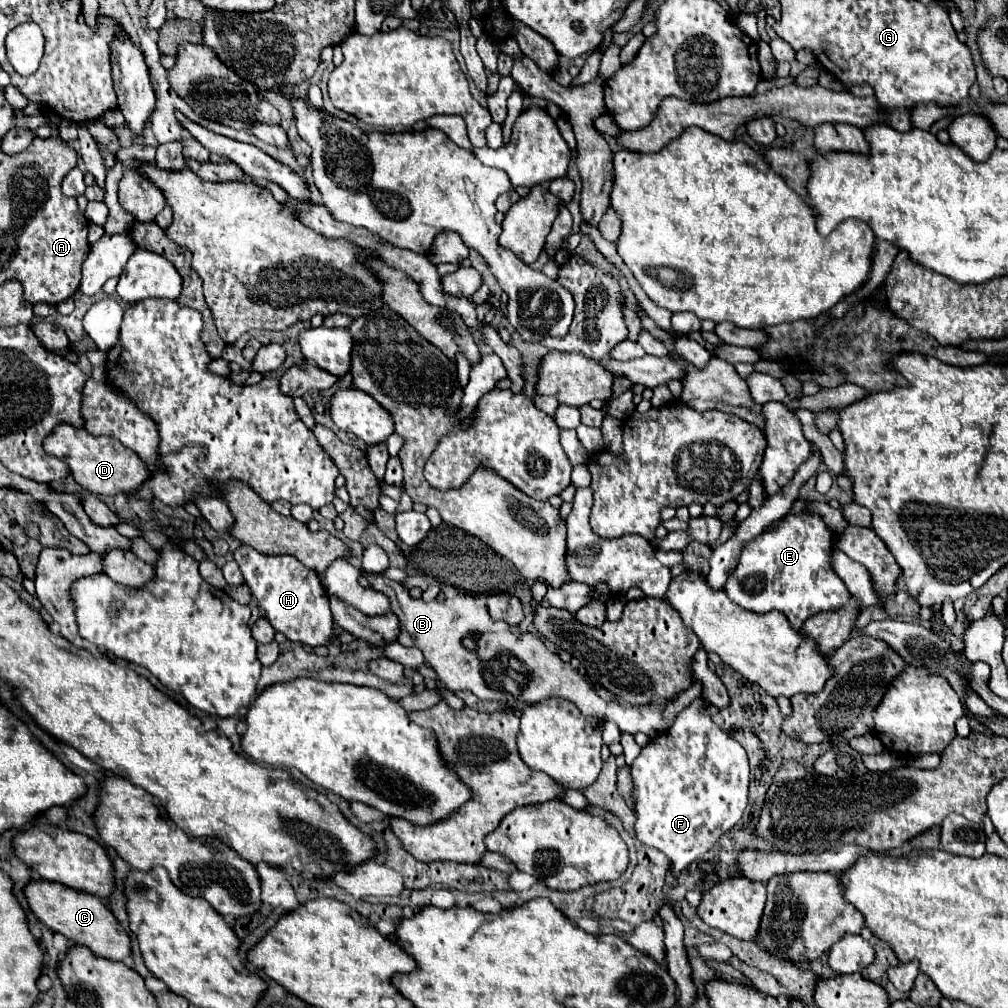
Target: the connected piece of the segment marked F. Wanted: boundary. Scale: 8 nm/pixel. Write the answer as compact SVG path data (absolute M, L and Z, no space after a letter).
M698 696L696 700L692 700L690 706L684 708L684 710L678 714L678 718L676 718L676 722L672 724L672 728L668 730L668 734L660 734L660 736L656 736L652 742L648 742L648 744L642 748L640 756L634 760L634 766L632 766L634 798L636 798L634 810L636 810L636 818L638 818L638 820L636 820L636 836L638 836L640 842L644 842L644 844L648 844L648 846L658 848L660 852L664 852L664 854L670 858L674 872L680 872L680 870L686 868L690 862L694 862L694 860L700 858L704 852L708 852L708 850L720 840L720 836L722 836L724 832L728 832L728 830L742 818L742 812L744 812L744 808L748 806L748 782L750 782L750 780L748 780L748 774L750 774L750 770L748 770L746 752L744 752L744 748L742 748L730 734L722 732L722 730L712 722L712 718L710 718L710 714L706 712L706 708L708 708L708 702L706 702L704 698Z

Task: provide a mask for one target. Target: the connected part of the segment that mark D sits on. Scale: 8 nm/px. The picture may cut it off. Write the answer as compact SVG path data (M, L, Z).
M60 424L46 440L44 450L48 454L68 462L74 480L92 494L104 494L104 496L118 496L118 494L132 494L136 492L148 478L152 478L152 470L140 460L140 456L126 448L122 442L116 442L114 438L104 436L92 436L86 430L76 430L74 426Z

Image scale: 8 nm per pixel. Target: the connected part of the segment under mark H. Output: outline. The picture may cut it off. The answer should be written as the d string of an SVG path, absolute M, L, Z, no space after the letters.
M248 544L234 550L234 560L240 566L252 596L258 600L258 606L264 610L266 620L276 628L276 632L282 632L288 640L306 644L310 648L326 646L330 642L334 628L330 600L320 576L314 570L306 568L292 556L266 556Z

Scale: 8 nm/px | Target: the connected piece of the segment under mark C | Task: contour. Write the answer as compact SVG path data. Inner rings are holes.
M32 880L26 886L24 894L30 902L32 912L38 916L38 920L44 922L54 932L60 932L66 938L70 938L74 944L88 946L94 954L108 958L108 960L124 960L130 956L132 952L130 934L118 924L110 908L98 896L72 890L68 886L48 882L48 880Z

